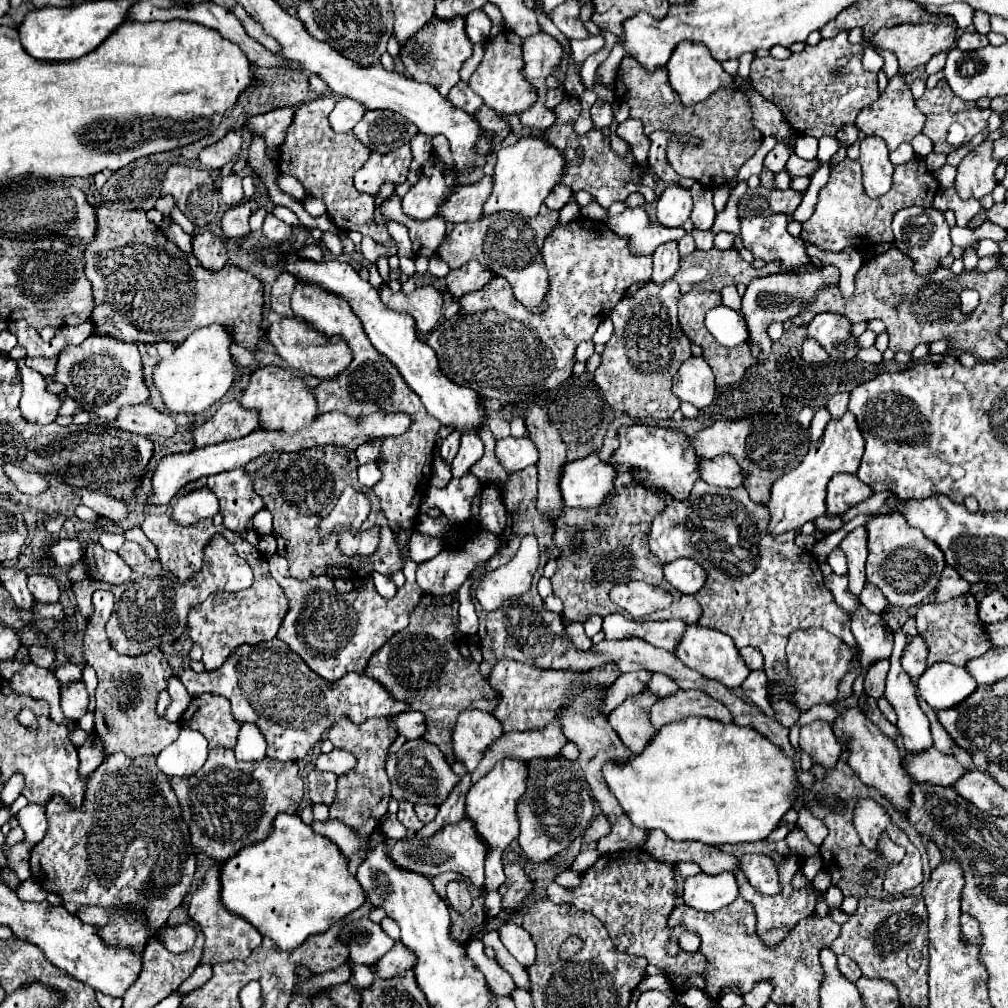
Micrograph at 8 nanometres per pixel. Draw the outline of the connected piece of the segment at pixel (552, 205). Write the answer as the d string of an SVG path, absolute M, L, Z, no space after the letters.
M556 185L556 187L550 191L550 195L546 197L544 205L548 205L548 209L560 211L560 209L566 205L566 201L568 201L570 195L572 195L572 191L570 191L568 187L564 187L564 185Z

